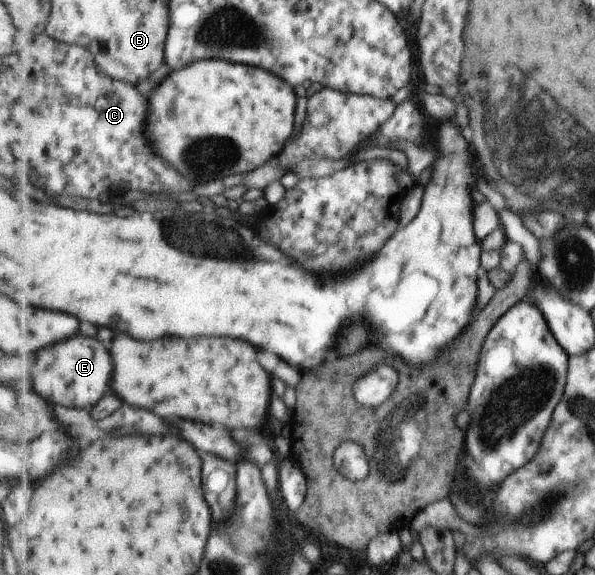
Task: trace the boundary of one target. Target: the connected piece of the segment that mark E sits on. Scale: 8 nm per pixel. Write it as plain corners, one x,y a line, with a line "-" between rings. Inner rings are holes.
78,335
72,341
59,341
34,352
34,391
54,405
66,405
76,409
92,409
104,393
110,389
114,363
104,343
96,337

